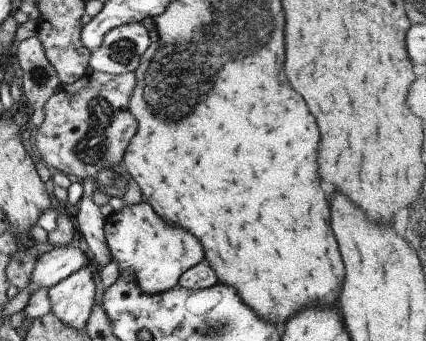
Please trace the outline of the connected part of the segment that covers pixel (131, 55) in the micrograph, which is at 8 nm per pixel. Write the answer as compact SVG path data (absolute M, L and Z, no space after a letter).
M129 22L110 29L102 43L90 52L90 72L121 75L134 72L149 47L150 37L142 22Z

